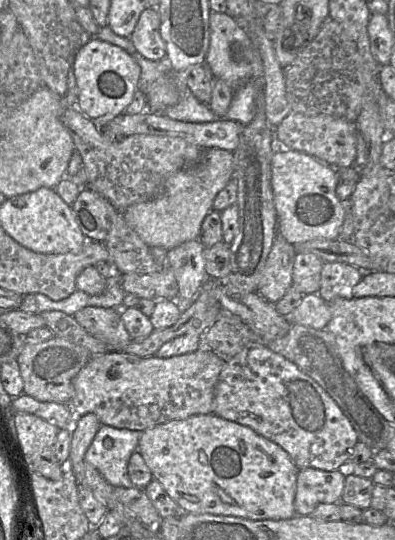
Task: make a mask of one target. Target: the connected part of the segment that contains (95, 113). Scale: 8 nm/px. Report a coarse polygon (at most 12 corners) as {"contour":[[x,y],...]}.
{"contour":[[91,37],[76,53],[77,108],[98,129],[138,88],[140,66]]}

